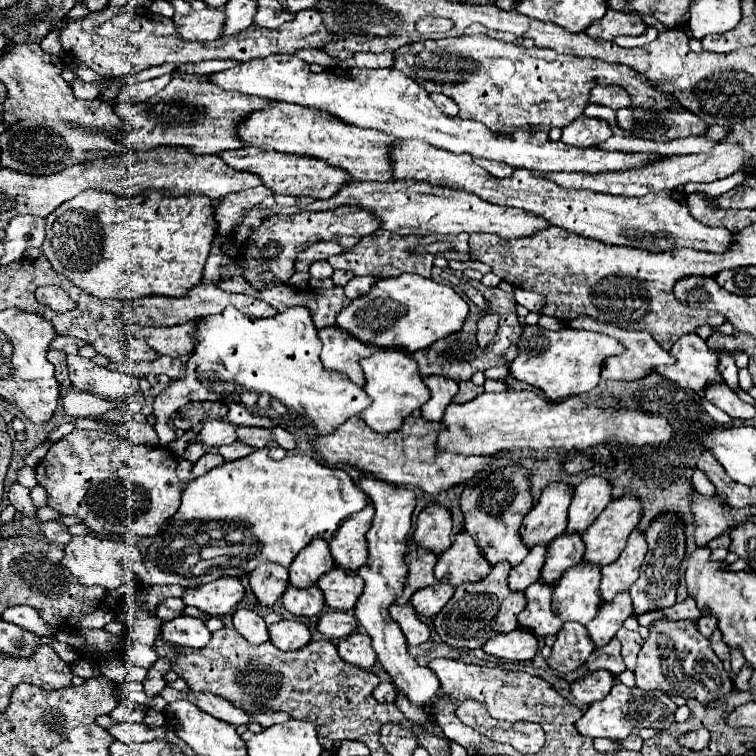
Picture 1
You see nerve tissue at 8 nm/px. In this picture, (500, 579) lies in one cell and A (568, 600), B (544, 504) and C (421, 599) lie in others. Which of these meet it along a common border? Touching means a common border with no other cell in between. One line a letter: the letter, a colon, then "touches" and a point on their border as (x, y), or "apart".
A: apart
B: apart
C: touches (446, 603)

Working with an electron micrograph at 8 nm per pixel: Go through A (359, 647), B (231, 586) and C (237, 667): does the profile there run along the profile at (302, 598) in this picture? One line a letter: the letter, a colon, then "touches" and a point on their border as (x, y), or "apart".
A: apart
B: apart
C: apart

